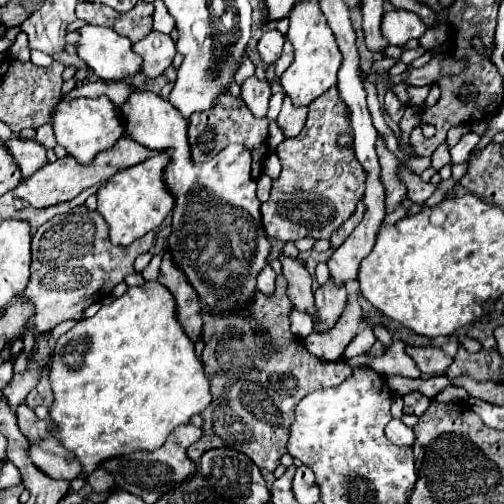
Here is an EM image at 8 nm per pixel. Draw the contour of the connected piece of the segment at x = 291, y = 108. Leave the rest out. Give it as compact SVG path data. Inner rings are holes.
M287 96L287 100L283 102L283 108L281 108L279 116L277 116L277 124L285 132L285 138L291 138L291 136L295 136L295 134L301 132L301 128L305 124L305 118L307 118L307 106L299 108Z

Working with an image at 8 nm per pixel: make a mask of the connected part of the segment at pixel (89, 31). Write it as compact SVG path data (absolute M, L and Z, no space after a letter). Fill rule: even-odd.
M83 26L77 44L79 58L101 80L125 80L141 72L141 56L133 52L129 38L101 26Z

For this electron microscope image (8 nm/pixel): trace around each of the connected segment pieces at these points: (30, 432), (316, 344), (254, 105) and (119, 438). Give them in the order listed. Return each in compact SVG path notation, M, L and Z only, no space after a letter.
M21 404L17 408L17 424L19 424L21 432L29 438L29 442L41 442L43 438L53 436L51 430L49 430L51 422L49 420L39 420L35 416L35 412L31 408L27 408L25 404Z
M349 292L347 306L337 322L337 326L323 336L309 334L305 338L305 346L311 354L325 358L325 360L337 360L341 358L345 346L355 338L361 324L361 306L359 306L359 292Z
M257 76L247 78L241 86L241 98L245 106L253 112L255 118L265 118L267 116L267 102L271 96L271 88L267 80L257 80Z
M147 280L141 286L127 288L121 298L115 298L111 304L105 304L93 318L79 320L67 334L63 334L57 340L55 348L53 348L53 364L51 364L51 370L49 370L49 382L51 382L53 396L55 396L51 412L49 412L49 420L53 422L53 434L55 434L55 438L67 450L71 450L79 458L83 468L81 476L70 482L71 490L75 490L75 492L78 492L84 485L84 476L91 474L93 470L97 470L97 466L105 458L113 458L113 456L121 456L121 454L131 454L133 450L155 450L155 448L159 448L177 426L189 424L191 416L201 414L211 404L211 388L209 388L211 380L205 374L203 362L195 354L195 344L189 340L189 336L185 334L185 330L183 330L183 326L181 326L181 322L177 318L175 298L173 298L173 294L163 284L151 282L151 280Z

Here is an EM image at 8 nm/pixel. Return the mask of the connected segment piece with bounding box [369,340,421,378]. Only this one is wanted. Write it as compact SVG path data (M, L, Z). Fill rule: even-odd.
M395 340L383 356L369 358L369 366L383 376L391 376L391 374L399 374L407 378L421 376L421 370L417 368L417 364L405 354L405 342L401 340Z

